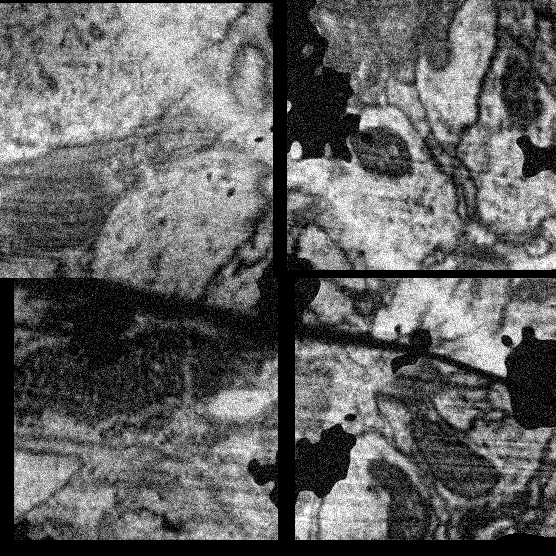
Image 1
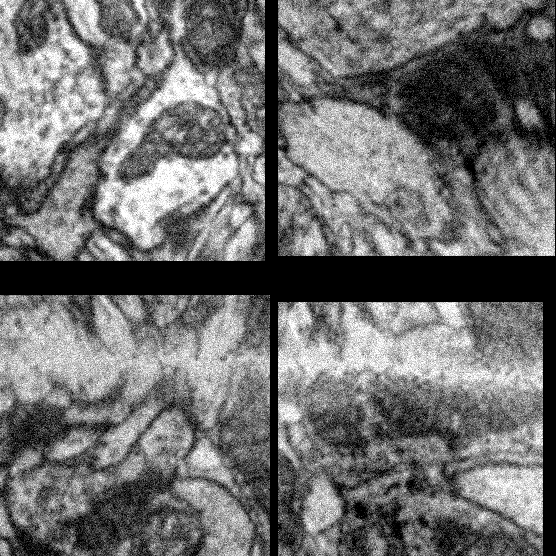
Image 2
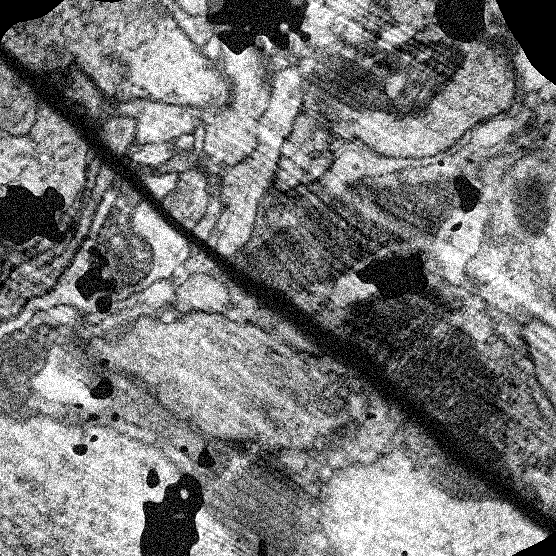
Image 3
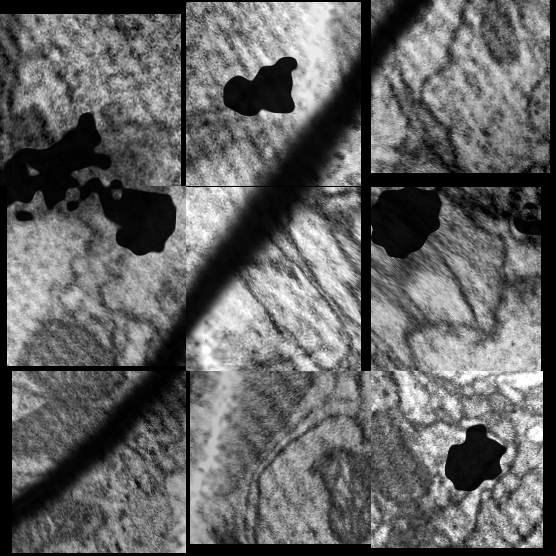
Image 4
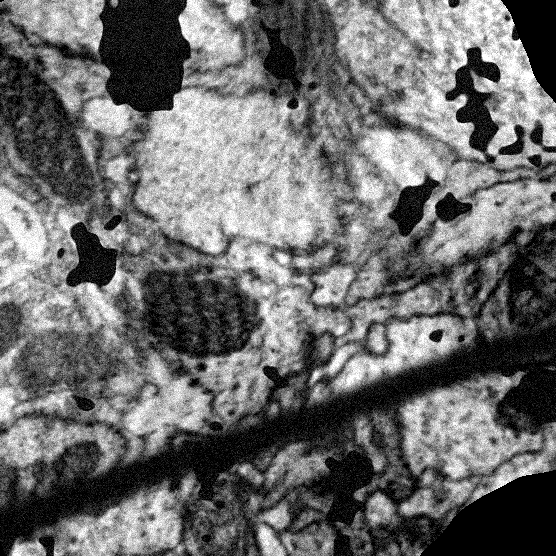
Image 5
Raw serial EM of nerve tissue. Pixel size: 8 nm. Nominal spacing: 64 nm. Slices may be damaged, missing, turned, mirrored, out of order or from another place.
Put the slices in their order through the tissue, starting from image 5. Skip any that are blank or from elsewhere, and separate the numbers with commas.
5, 1, 4, 2, 3

